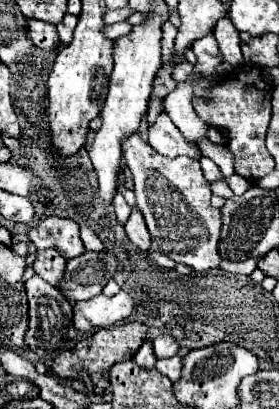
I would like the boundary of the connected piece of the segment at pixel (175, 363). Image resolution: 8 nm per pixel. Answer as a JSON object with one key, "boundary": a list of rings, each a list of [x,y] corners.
{"boundary":[[[174,355],[174,357],[166,357],[166,359],[158,359],[156,361],[156,369],[166,375],[170,381],[178,381],[180,379],[180,371],[182,371],[182,357]]]}

